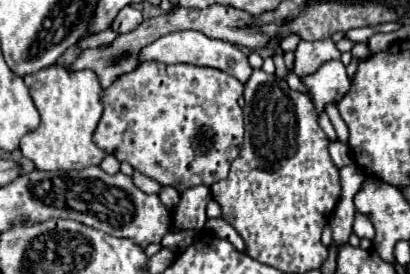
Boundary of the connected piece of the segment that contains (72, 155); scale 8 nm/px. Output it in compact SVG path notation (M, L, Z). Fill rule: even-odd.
M50 65L48 69L40 69L40 73L30 73L24 77L26 87L34 99L34 105L40 113L40 125L32 133L24 135L20 141L20 151L24 157L34 161L36 169L56 171L56 169L86 169L90 165L100 165L104 159L104 151L96 147L92 141L92 133L102 117L102 87L90 69L82 69L72 73L64 65Z

